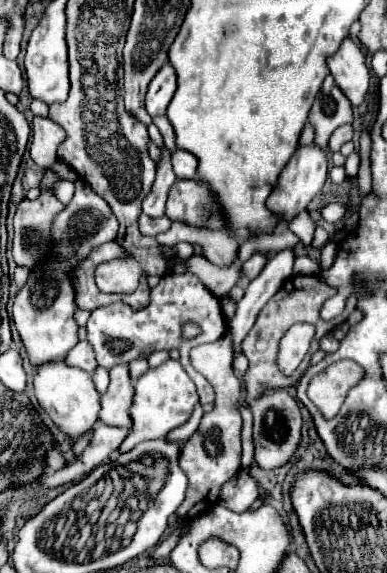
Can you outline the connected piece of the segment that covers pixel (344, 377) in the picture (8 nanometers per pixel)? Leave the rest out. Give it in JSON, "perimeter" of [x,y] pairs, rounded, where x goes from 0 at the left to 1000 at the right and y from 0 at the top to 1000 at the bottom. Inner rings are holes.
{"perimeter":[[[884,628],[832,653],[811,656],[801,667],[801,698],[817,705],[817,712],[832,719],[842,733],[863,729],[879,716],[879,709],[894,698],[894,688],[904,677],[915,677],[941,660],[941,642],[930,642],[920,632]]]}

